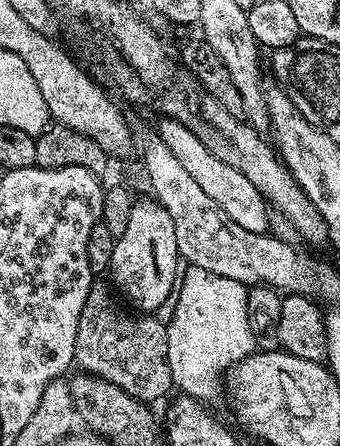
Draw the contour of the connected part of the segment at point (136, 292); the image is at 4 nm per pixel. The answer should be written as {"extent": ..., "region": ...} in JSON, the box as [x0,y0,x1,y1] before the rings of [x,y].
{"extent":[109,198,180,314],"region":[[[154,198],[135,199],[128,227],[123,236],[114,241],[109,271],[109,275],[114,276],[113,287],[127,301],[130,299],[139,313],[154,314],[176,285],[176,276],[180,273],[178,264],[180,265],[180,257],[172,217]]]}

